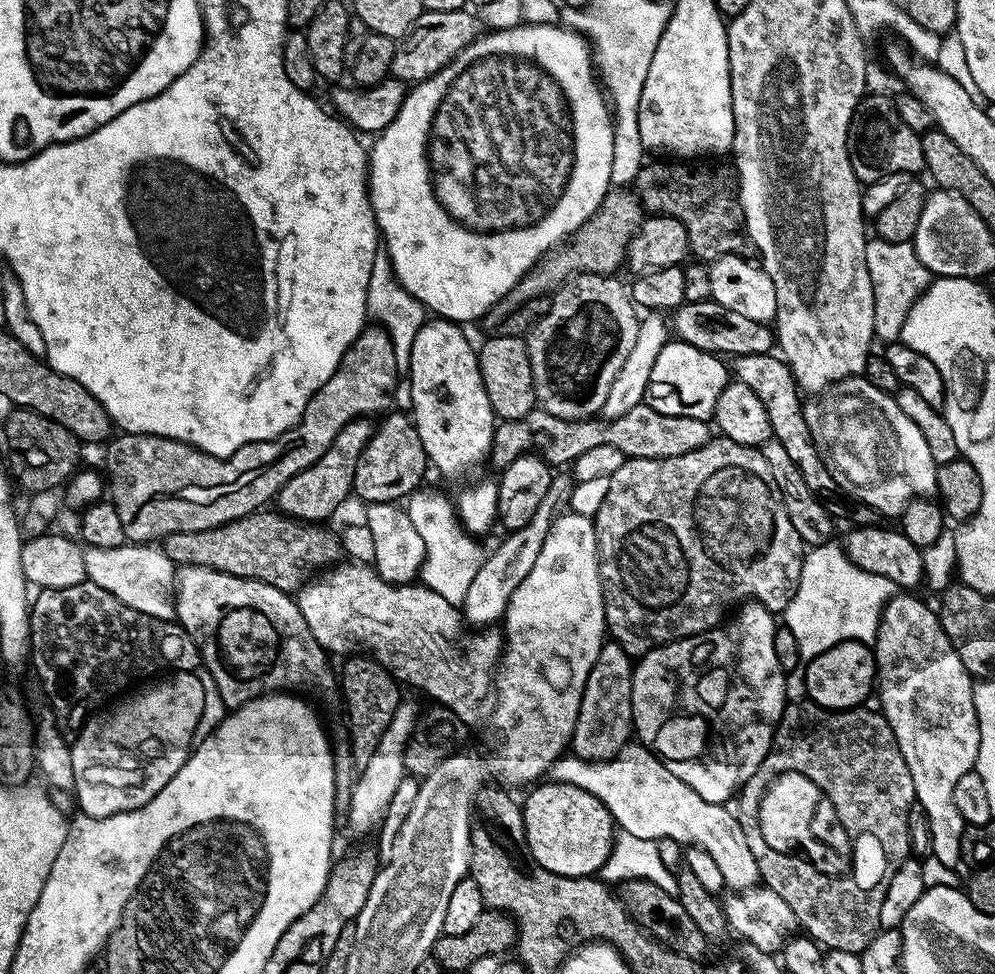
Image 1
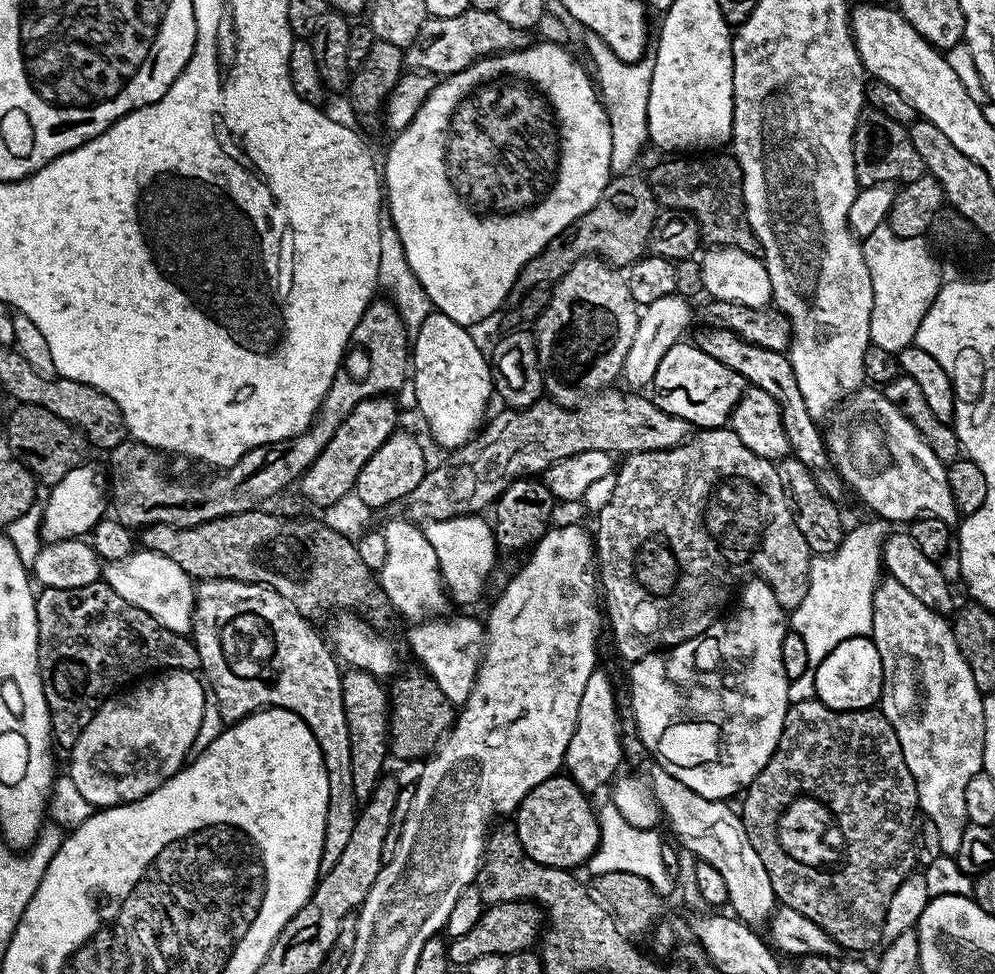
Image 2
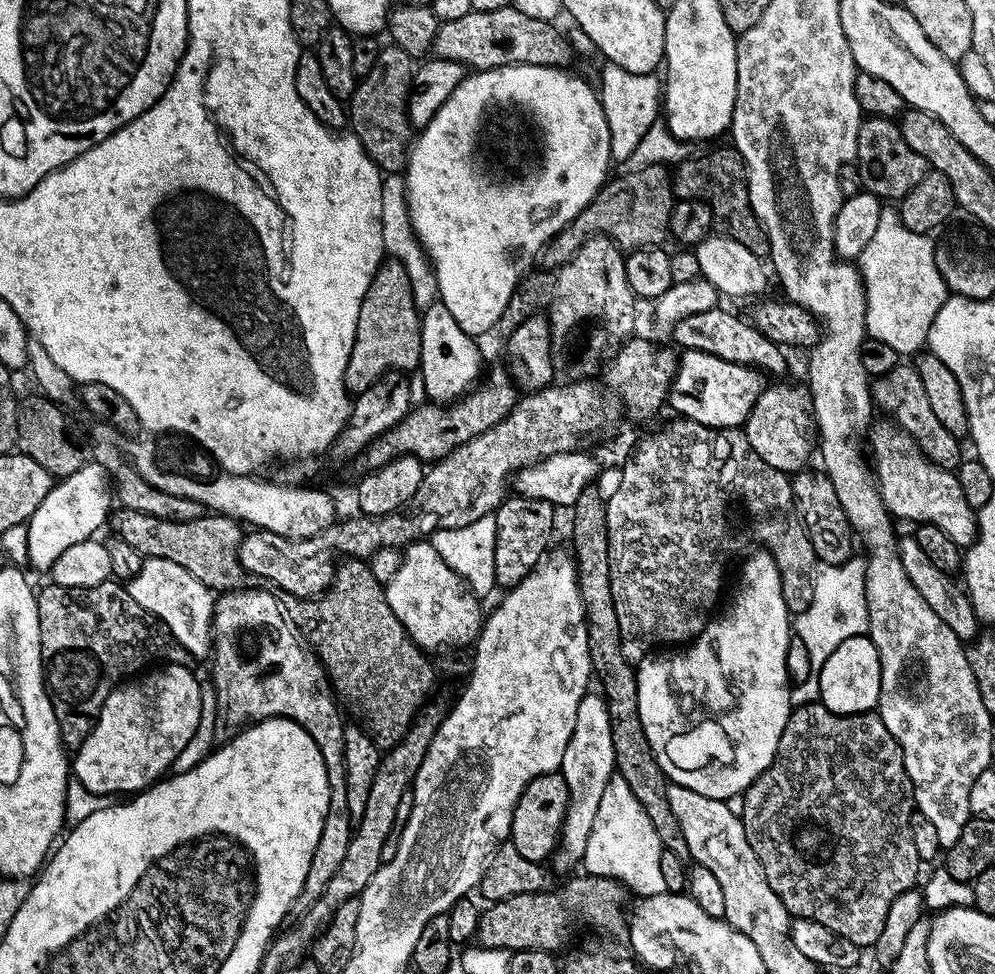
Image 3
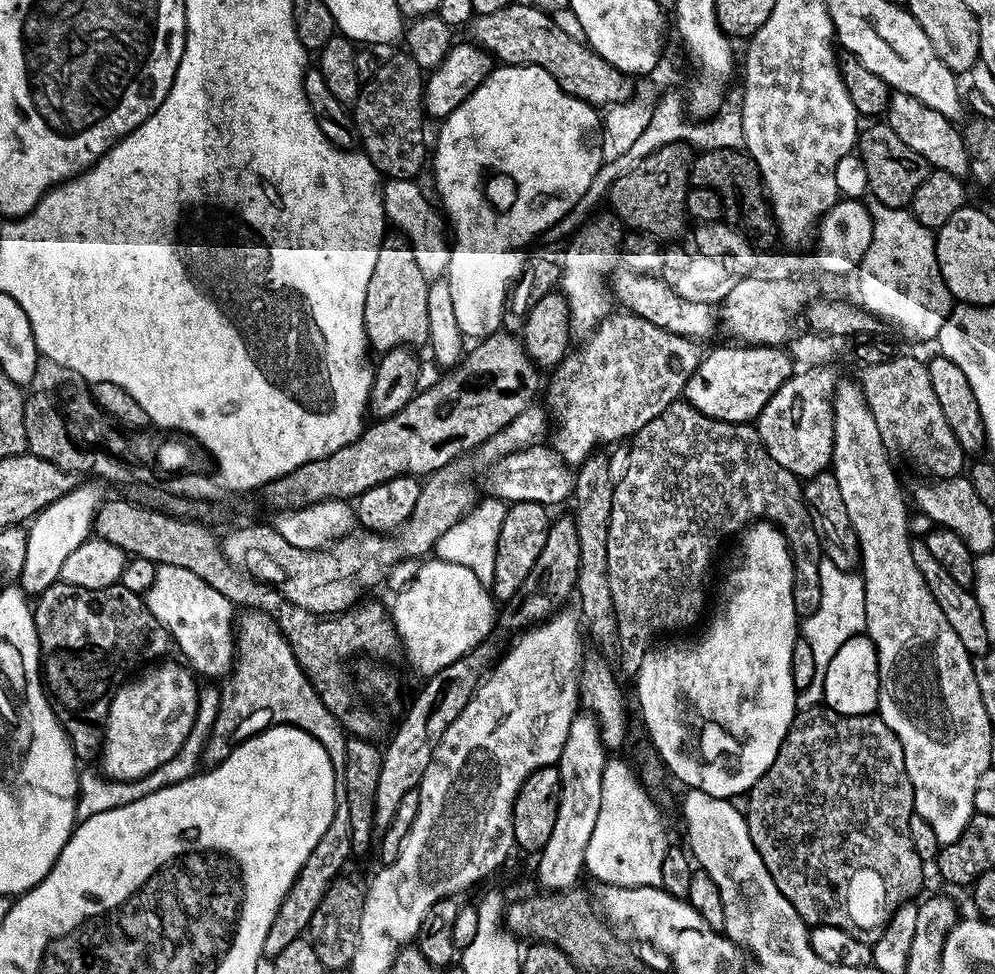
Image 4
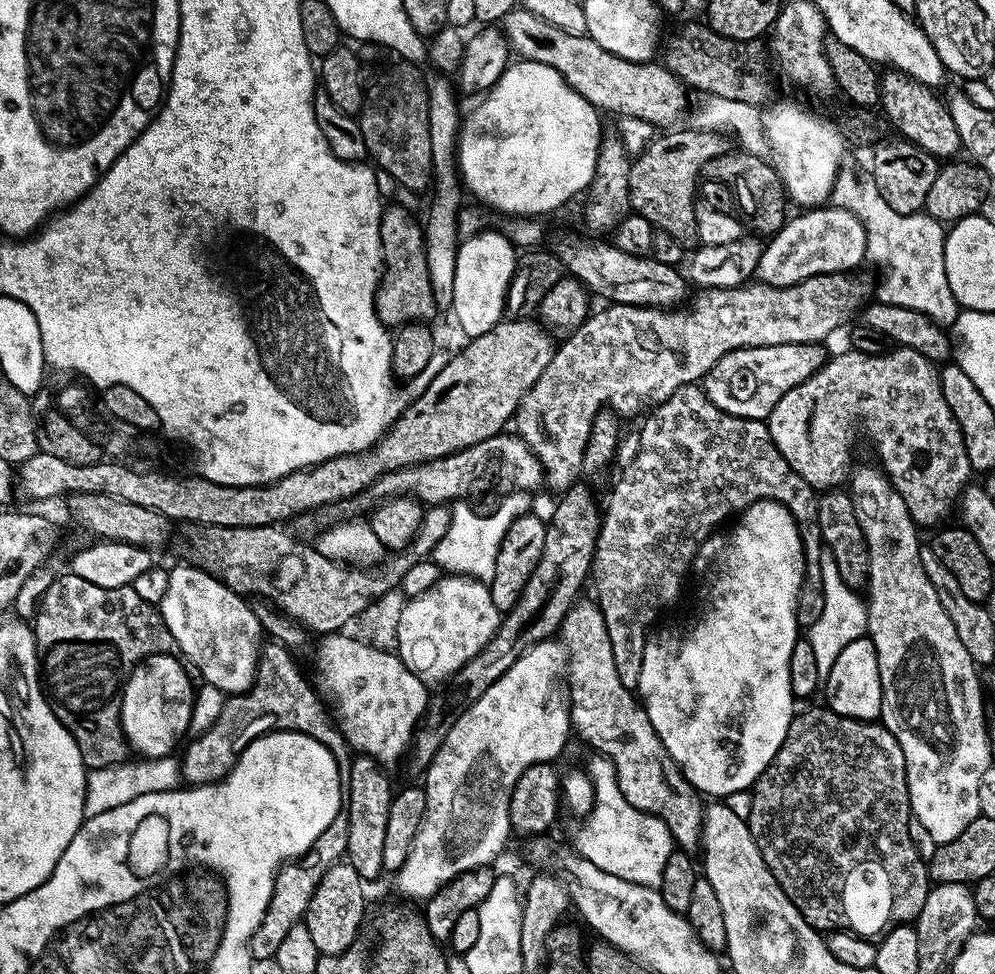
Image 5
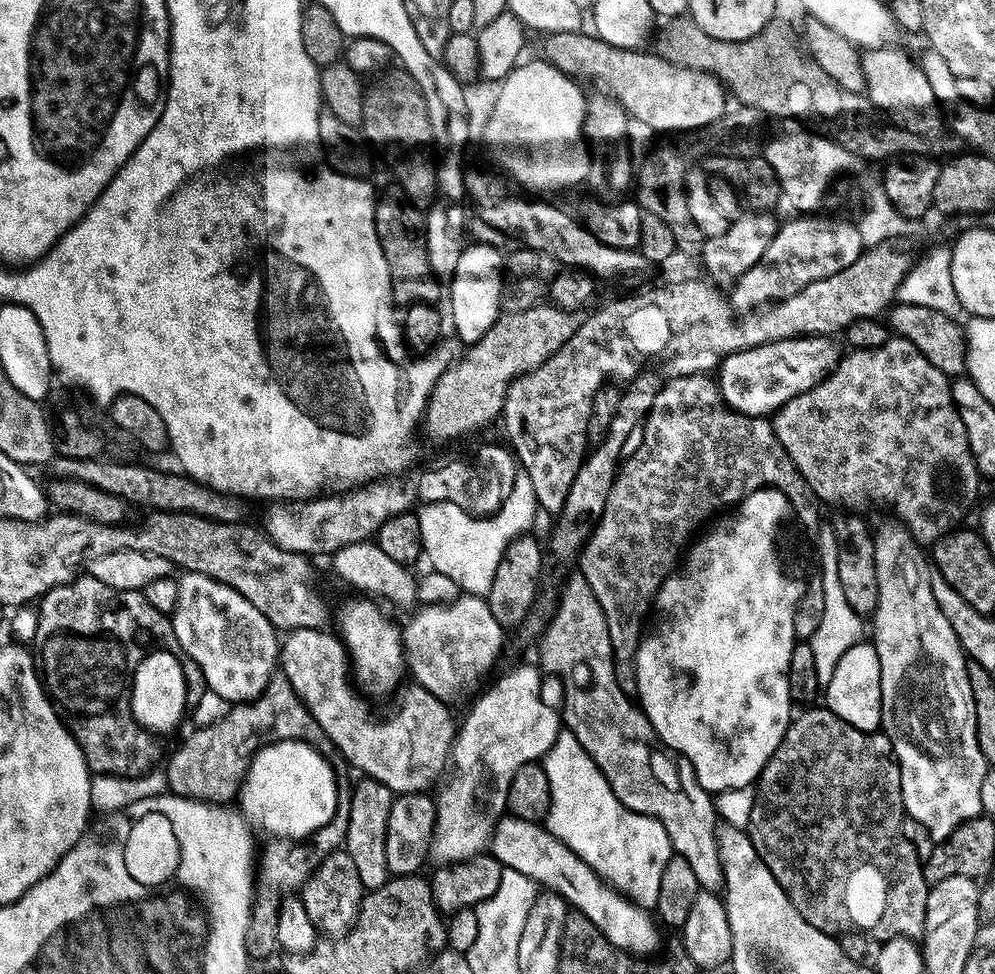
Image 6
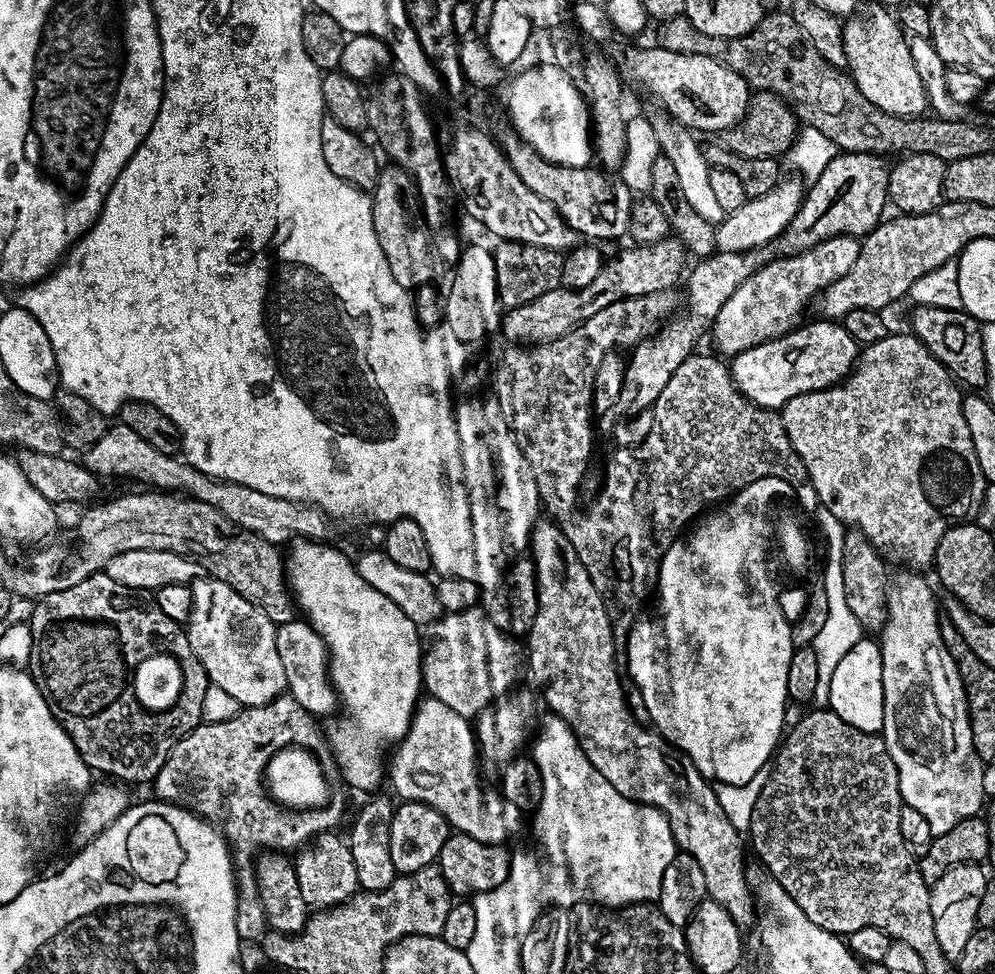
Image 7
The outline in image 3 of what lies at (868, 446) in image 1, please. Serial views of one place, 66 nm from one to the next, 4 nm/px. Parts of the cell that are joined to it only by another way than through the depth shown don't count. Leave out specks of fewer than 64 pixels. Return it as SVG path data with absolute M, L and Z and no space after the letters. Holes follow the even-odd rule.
M891 418L877 419L870 429L870 456L874 461L874 475L876 484L880 487L882 502L893 517L904 520L912 520L916 524L933 524L942 529L962 550L971 548L976 541L978 531L977 509L966 502L966 494L962 494L962 486L958 486L958 478L955 471L939 468L934 462L930 462L922 454L922 450L916 445L916 440L908 432L904 432L897 426L895 420Z

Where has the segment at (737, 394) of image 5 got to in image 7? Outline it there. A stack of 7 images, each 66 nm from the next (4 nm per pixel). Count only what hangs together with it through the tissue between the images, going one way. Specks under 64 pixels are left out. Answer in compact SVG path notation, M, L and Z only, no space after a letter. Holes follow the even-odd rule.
M816 318L813 324L801 323L785 336L731 357L732 380L751 404L780 410L790 398L798 398L798 394L810 394L839 384L856 367L861 351L861 345L846 334L843 323Z

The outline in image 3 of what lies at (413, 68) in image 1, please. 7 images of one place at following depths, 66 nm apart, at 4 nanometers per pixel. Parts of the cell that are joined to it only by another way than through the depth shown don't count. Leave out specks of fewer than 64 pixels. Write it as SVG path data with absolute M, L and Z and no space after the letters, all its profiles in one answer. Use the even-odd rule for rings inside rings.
M514 7L502 10L471 12L454 22L443 22L437 27L431 51L439 59L453 60L472 70L501 68L511 64L537 64L564 68L574 60L572 45L555 23L527 17Z

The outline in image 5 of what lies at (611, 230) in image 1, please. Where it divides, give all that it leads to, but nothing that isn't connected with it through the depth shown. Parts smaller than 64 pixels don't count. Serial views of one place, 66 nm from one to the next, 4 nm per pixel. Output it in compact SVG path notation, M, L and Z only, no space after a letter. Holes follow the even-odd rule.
M693 126L678 129L666 130L663 131L666 133L653 137L632 160L628 175L628 202L635 215L646 218L656 230L670 234L688 250L699 243L695 198L701 172L710 158L731 151L732 144L727 135L718 132Z

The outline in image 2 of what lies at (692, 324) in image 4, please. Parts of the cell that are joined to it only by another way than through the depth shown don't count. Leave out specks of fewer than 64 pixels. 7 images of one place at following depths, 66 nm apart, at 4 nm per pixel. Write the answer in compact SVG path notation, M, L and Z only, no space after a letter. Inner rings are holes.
M708 326L703 330L705 332L700 332L694 337L696 347L710 354L710 358L722 362L722 366L730 366L730 370L739 374L751 387L766 390L766 394L770 394L770 398L778 402L791 455L810 469L818 486L828 498L836 504L843 505L846 485L832 463L825 433L820 433L821 425L812 419L810 410L806 410L806 402L802 402L802 390L798 390L798 378L794 378L792 363L787 355L744 341L738 333L731 332L730 329Z

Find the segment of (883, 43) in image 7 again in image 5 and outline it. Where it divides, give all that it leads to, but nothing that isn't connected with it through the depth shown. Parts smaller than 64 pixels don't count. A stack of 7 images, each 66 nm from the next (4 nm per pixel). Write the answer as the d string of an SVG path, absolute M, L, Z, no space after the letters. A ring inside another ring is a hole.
M888 70L880 78L879 107L884 108L888 120L897 128L903 139L911 140L922 150L937 158L952 158L955 152L961 151L958 130L954 130L954 118L950 118L945 101L936 97L937 93L903 76L898 71Z

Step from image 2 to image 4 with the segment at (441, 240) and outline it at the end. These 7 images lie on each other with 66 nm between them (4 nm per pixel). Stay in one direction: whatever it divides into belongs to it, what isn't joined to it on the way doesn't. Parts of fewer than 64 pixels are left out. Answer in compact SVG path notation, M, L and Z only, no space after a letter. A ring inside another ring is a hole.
M513 64L511 66L493 67L492 73L482 82L482 86L478 86L478 90L474 90L474 94L470 94L470 98L466 98L459 104L453 112L444 117L439 125L440 134L436 140L436 149L430 152L430 172L432 168L432 176L436 179L436 192L440 195L440 200L444 203L442 207L443 215L446 217L447 223L452 223L456 227L456 245L451 245L449 254L449 266L446 273L446 279L450 286L450 298L454 302L454 318L458 318L458 326L460 334L465 338L483 338L492 336L496 332L501 331L504 320L504 312L506 316L506 305L510 300L512 285L516 283L517 276L524 269L525 261L520 260L520 252L512 243L524 244L527 240L532 240L535 236L543 234L547 228L552 228L556 224L556 216L567 217L572 211L572 207L578 198L585 194L587 186L594 179L594 174L598 173L599 163L606 156L606 149L602 139L601 129L598 127L598 112L593 105L583 103L577 96L570 95L566 90L562 90L562 86L558 86L558 82L544 68L538 66L526 66L525 64ZM464 134L480 141L480 148L487 152L480 157L470 168L472 160L470 154L472 148L466 141L460 140Z

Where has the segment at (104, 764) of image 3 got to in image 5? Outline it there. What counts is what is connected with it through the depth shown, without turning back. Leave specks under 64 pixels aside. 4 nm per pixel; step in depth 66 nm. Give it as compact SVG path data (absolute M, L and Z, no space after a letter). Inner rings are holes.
M175 655L148 656L124 681L120 697L120 725L129 749L137 757L158 760L162 756L172 756L175 748L181 747L180 739L189 735L194 683L187 671L189 669Z

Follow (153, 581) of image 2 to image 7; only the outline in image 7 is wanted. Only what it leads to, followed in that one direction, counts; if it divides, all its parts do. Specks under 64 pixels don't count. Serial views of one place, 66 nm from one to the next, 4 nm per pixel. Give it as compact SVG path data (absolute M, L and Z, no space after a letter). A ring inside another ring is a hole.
M197 578L192 581L190 587L192 609L186 621L186 631L193 654L206 670L208 683L226 690L226 694L234 697L241 706L250 708L262 706L281 695L286 688L286 674L282 670L282 658L278 658L277 625L272 624L260 608L246 602L246 598L242 598L242 594L235 592L226 582Z

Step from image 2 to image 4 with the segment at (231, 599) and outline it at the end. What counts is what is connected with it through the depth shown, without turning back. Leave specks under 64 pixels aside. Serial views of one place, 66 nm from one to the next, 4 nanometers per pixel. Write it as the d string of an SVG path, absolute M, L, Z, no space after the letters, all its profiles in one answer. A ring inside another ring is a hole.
M251 610L245 611L241 616L244 617L241 620L239 617L238 623L234 628L236 658L230 675L223 681L220 688L218 714L214 718L214 726L210 730L208 741L204 747L203 763L208 766L220 764L242 742L246 742L259 732L265 732L266 729L272 728L275 724L288 724L291 728L301 728L304 732L310 733L315 740L322 742L326 754L330 754L330 762L336 771L336 777L334 778L336 809L334 810L334 818L330 822L326 834L320 839L320 846L316 849L310 864L311 867L314 866L316 868L320 868L324 864L326 871L336 872L332 874L343 873L340 871L343 870L344 863L347 862L348 856L351 857L353 855L352 835L350 834L350 809L346 803L346 742L349 737L338 722L338 718L334 718L334 714L330 714L330 710L326 710L326 706L322 706L322 698L318 698L316 687L308 681L308 673L304 671L304 667L294 658L286 638L282 635L280 627L274 623L272 617L265 614L265 612L254 612Z

